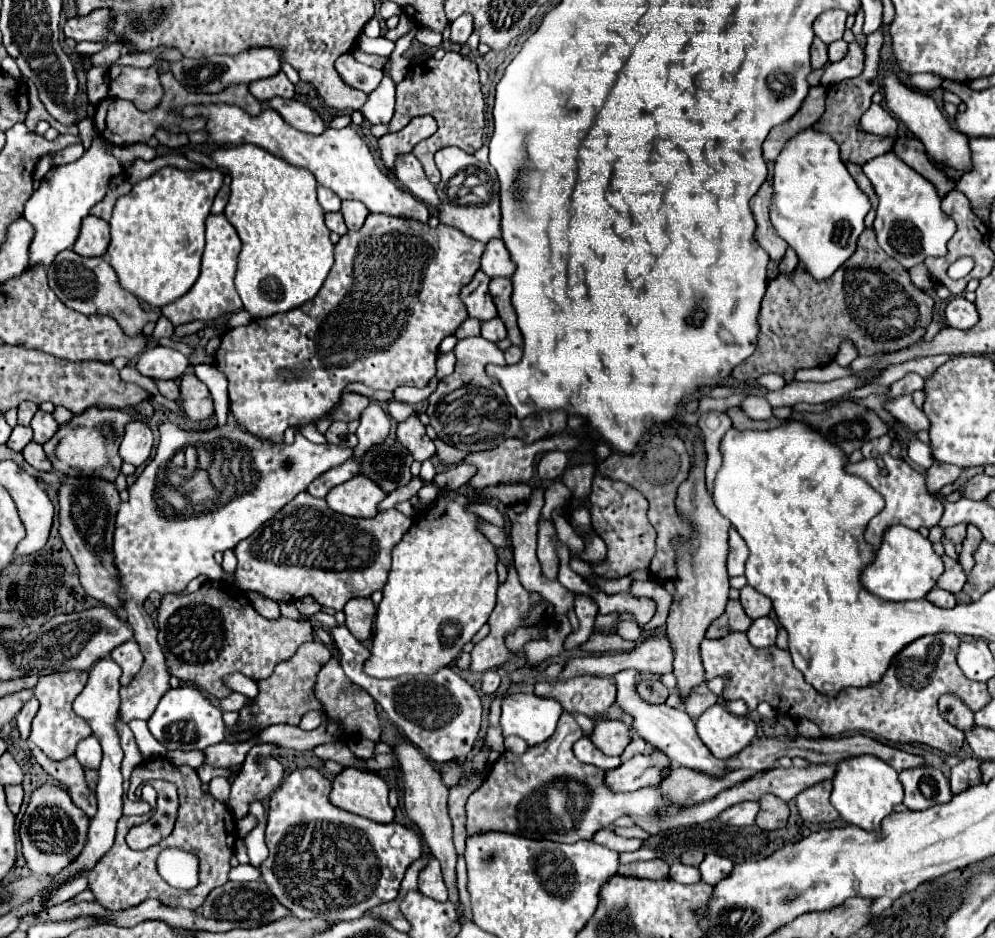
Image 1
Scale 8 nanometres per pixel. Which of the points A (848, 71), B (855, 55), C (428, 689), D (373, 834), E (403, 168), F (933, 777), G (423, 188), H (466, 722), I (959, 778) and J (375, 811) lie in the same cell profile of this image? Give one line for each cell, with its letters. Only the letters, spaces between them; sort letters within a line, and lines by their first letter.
A B
C H
D
E G
F
I
J

